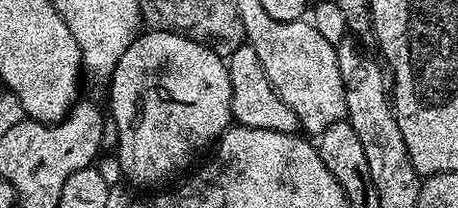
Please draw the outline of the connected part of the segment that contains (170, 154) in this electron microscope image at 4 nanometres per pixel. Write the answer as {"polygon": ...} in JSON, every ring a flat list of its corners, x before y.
{"polygon":[[147,30,132,40,128,49,124,49,124,57,120,57,108,80,108,115,116,132,118,167,126,174,127,184,150,187,153,183,162,183,169,175,184,170,206,146,209,148,217,144,232,123,232,85,226,65,227,60,206,47,206,44,175,31]]}

